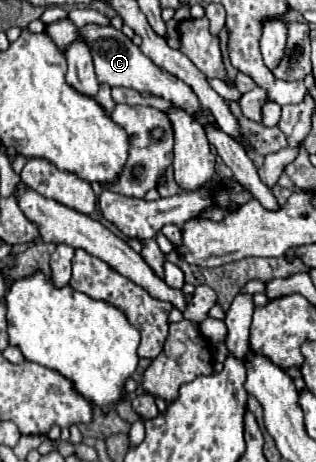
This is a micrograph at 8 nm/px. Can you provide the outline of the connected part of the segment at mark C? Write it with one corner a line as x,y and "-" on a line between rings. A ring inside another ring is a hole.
64,18
64,20
58,20
58,22
46,24
44,34
52,38
52,42
58,46
60,52
66,52
66,48
74,40
86,40
86,46
90,48
90,54
92,54
92,60
94,60
98,82
104,82
104,84
110,84
110,86
124,86
124,88
132,88
132,90
138,90
138,92
150,92
154,96
162,96
164,100
186,108
190,114
196,114
200,110
200,102
198,102
198,98
196,98
196,94
192,92
190,86
186,86
182,80
172,76
170,72
158,68
146,54
142,54
142,50
138,46
132,44
130,38
126,38
114,26
86,24
86,26
78,28
70,18

